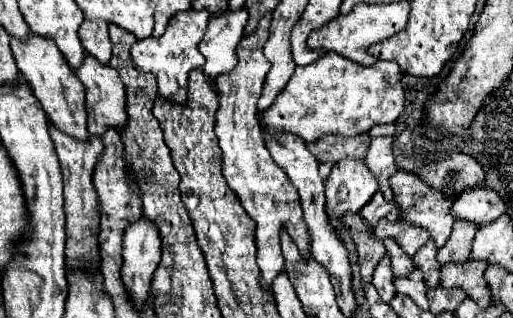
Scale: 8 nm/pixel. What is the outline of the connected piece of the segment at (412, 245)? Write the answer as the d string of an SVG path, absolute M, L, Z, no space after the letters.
M380 220L374 226L374 234L380 240L394 238L398 242L398 246L404 250L404 254L408 254L410 258L428 242L426 230L416 230L414 226L408 226L406 222L400 222L400 220L396 220L396 222Z

